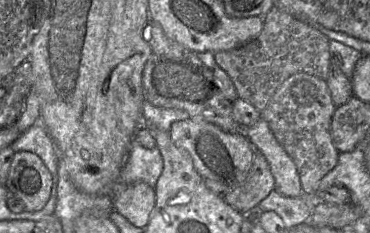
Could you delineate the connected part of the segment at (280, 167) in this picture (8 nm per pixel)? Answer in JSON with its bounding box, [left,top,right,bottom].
[244,118,304,197]

